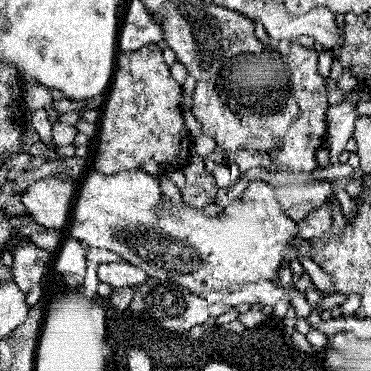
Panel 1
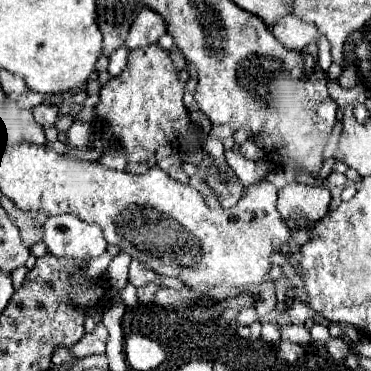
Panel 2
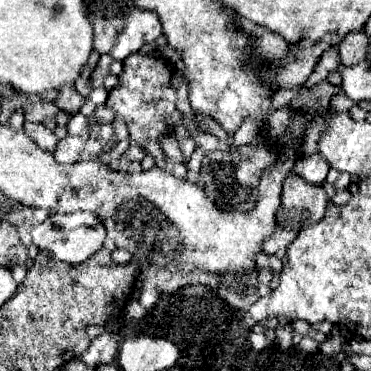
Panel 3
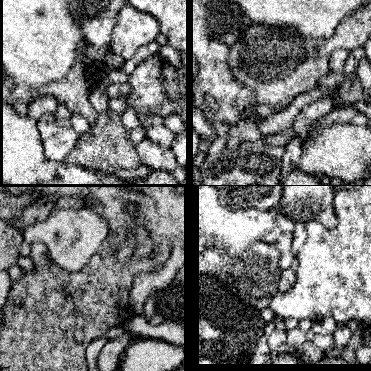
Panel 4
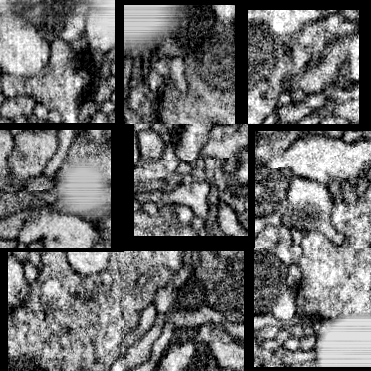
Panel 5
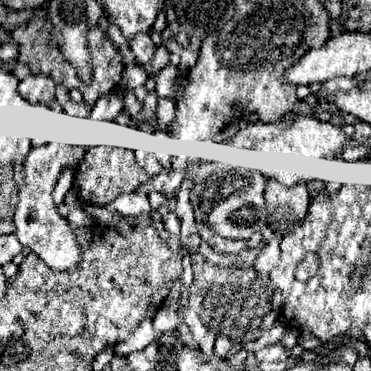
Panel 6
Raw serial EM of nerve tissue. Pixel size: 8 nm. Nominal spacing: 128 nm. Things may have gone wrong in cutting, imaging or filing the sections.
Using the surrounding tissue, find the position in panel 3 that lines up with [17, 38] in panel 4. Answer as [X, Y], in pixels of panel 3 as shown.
[15, 40]

